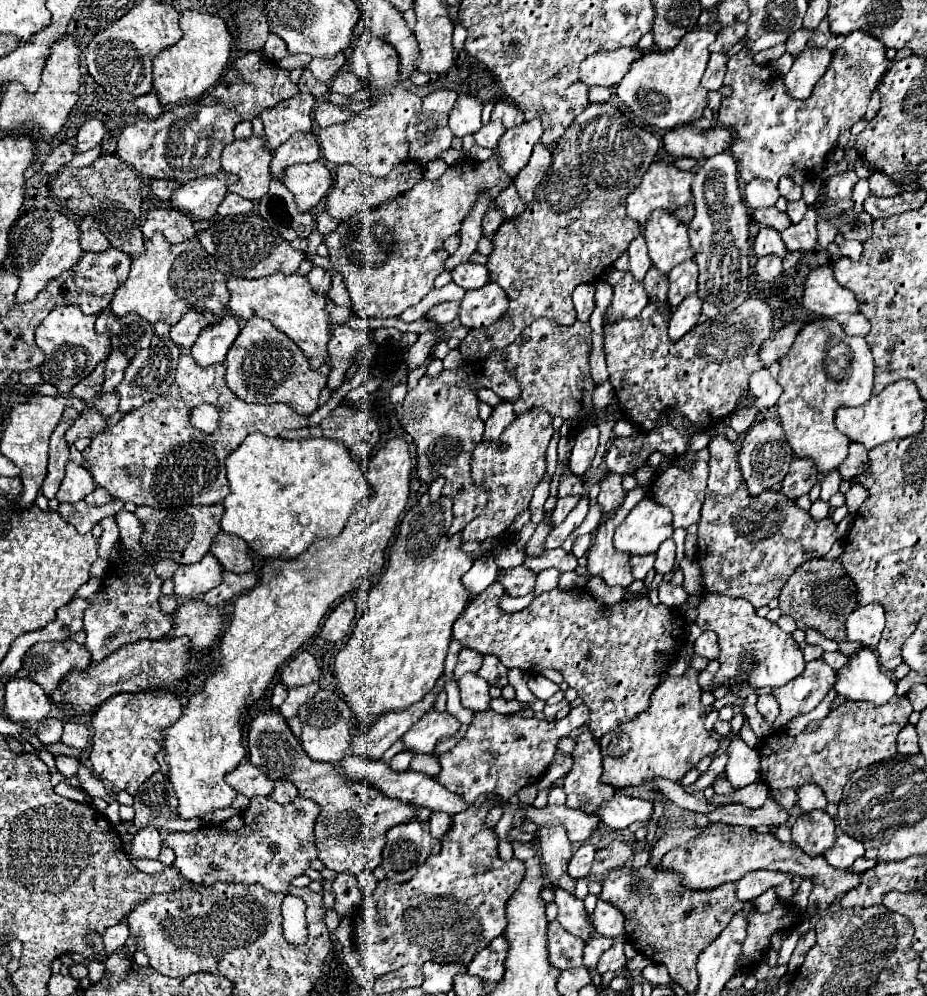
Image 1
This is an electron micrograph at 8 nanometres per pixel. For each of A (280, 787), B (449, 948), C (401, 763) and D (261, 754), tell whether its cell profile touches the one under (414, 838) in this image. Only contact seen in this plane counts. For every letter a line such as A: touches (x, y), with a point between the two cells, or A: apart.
A: apart
B: touches (417, 869)
C: apart
D: touches (386, 836)

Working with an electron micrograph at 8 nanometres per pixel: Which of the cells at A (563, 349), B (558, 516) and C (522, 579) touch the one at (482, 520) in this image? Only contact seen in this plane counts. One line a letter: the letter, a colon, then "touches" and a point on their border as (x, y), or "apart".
A: touches (535, 409)
B: apart
C: apart

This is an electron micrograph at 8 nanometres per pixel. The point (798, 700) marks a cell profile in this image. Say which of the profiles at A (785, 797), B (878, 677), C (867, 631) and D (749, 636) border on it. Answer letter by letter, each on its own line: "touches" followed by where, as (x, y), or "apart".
A: apart
B: touches (836, 679)
C: apart
D: touches (791, 679)

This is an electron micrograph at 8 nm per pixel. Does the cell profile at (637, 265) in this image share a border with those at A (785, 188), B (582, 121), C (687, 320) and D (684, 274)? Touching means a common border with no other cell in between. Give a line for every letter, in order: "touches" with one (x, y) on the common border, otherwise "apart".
A: apart
B: touches (632, 240)
C: apart
D: apart

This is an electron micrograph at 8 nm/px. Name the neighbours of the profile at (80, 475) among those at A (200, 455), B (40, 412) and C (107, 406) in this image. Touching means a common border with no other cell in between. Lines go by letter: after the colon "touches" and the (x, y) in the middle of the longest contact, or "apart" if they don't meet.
A: touches (92, 477)
B: apart
C: apart

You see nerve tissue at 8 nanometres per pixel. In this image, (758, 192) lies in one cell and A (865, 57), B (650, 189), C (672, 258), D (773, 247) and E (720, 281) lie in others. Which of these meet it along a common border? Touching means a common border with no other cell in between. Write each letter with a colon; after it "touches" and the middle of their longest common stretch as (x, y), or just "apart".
A: touches (762, 179)
B: apart
C: apart
D: apart
E: touches (743, 198)

